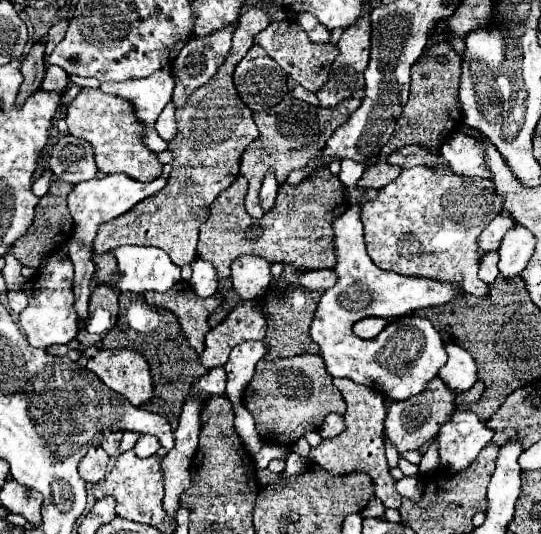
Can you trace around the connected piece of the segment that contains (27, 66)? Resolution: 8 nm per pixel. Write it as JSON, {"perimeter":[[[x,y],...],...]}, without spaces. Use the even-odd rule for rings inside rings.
{"perimeter":[[[40,42],[34,44],[30,54],[24,58],[20,70],[22,70],[24,82],[22,82],[20,92],[16,96],[16,106],[22,106],[26,102],[26,98],[30,94],[34,94],[42,84],[42,78],[44,78],[44,72],[46,72],[46,64],[44,64],[44,46]]]}

